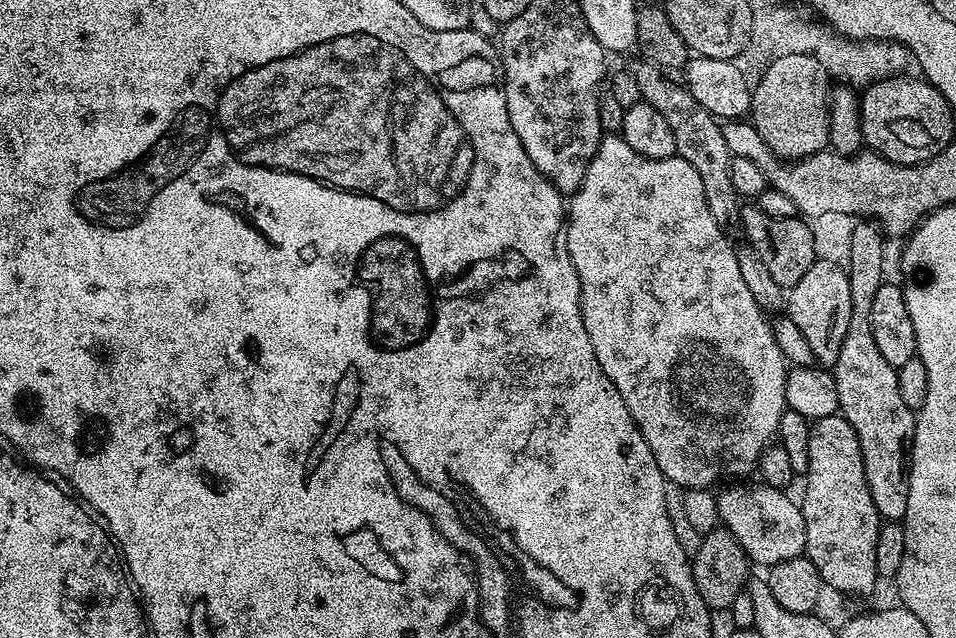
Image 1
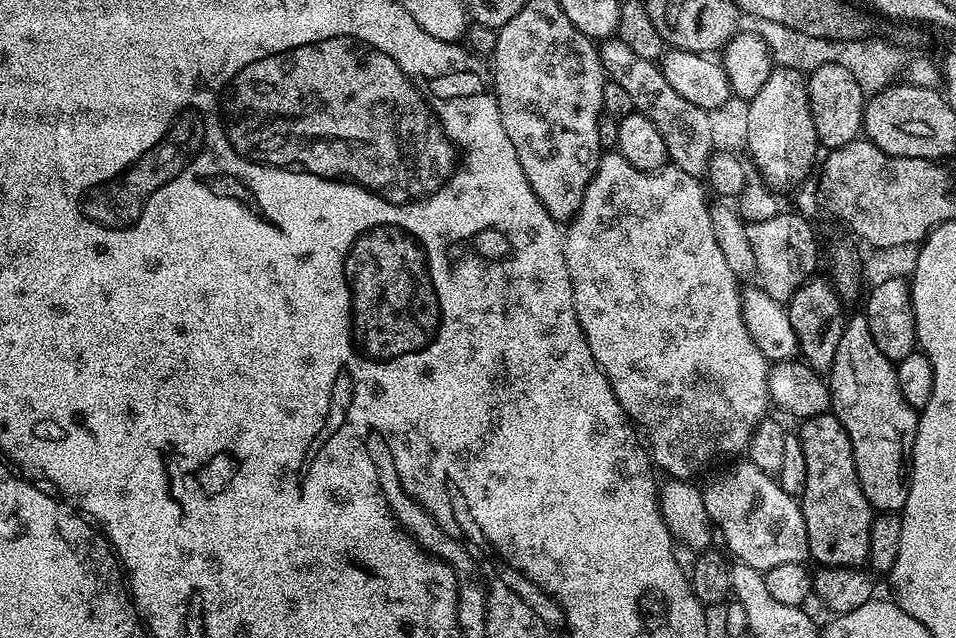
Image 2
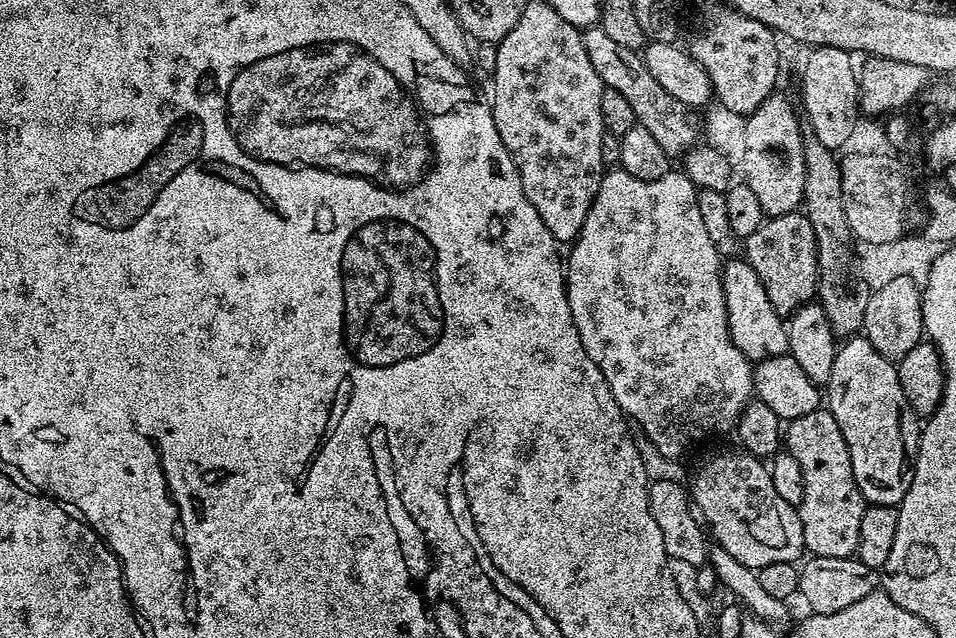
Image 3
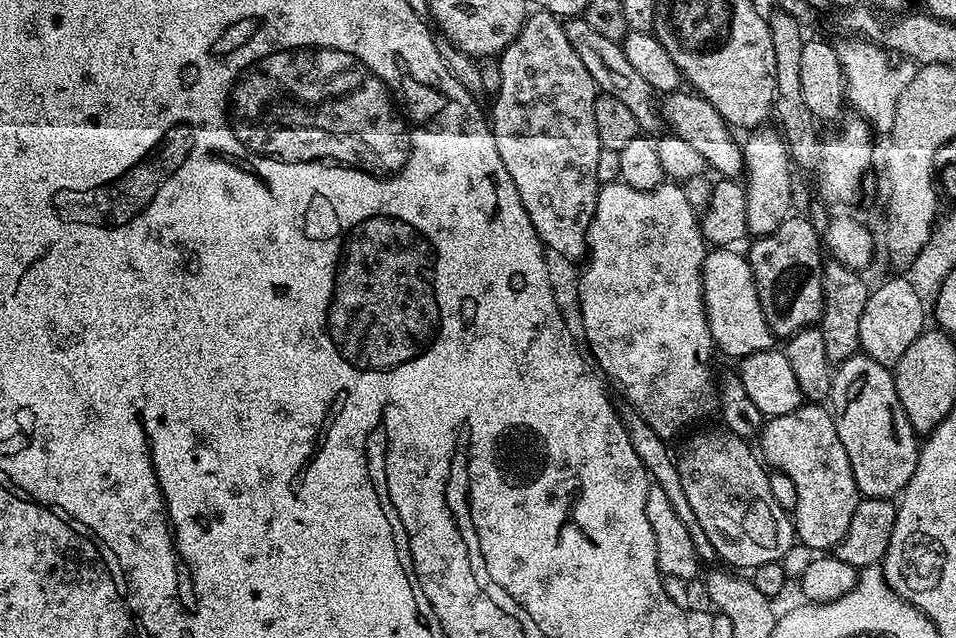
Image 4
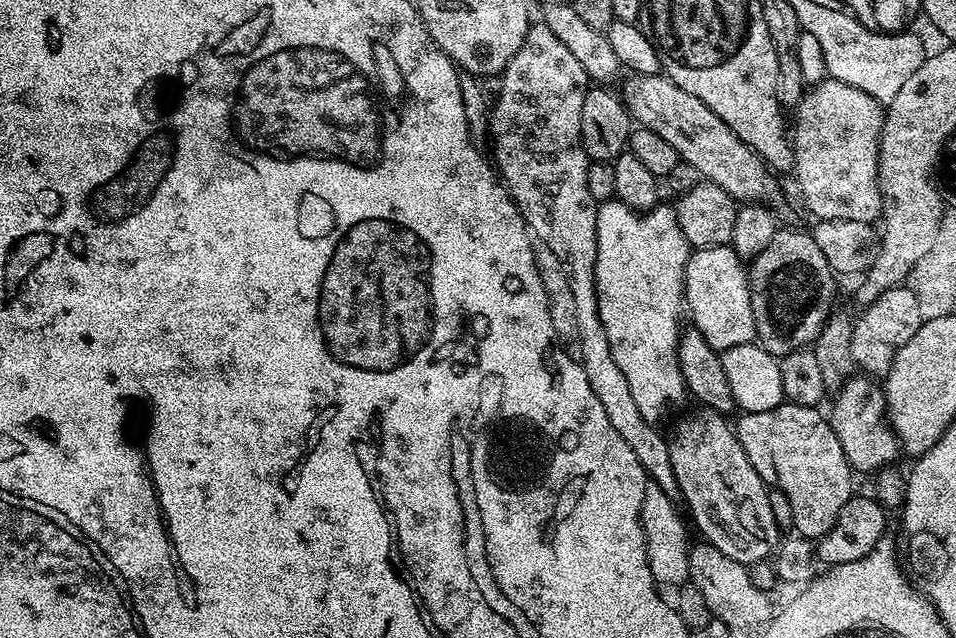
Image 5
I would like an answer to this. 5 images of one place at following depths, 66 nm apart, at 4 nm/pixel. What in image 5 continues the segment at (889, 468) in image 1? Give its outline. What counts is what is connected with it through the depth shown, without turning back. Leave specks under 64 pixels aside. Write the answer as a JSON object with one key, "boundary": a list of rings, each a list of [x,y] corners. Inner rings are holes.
{"boundary":[[[853,374],[840,392],[835,393],[834,400],[836,405],[830,411],[832,429],[834,434],[838,434],[838,442],[842,442],[842,450],[853,469],[857,473],[876,474],[883,468],[895,465],[895,460],[902,456],[902,449],[896,431],[888,423],[883,387],[867,374]]]}

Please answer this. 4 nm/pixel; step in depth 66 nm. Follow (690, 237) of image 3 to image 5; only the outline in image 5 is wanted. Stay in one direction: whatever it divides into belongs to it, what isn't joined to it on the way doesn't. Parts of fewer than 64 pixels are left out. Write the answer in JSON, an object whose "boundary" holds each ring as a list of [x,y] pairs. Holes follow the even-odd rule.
{"boundary":[[[618,199],[607,200],[601,203],[596,210],[596,233],[598,234],[598,258],[596,259],[596,297],[598,298],[598,314],[602,326],[606,330],[606,338],[610,342],[610,354],[614,362],[618,362],[618,370],[622,370],[622,375],[626,378],[626,383],[630,385],[630,394],[634,394],[634,402],[638,405],[638,410],[642,410],[642,418],[653,422],[660,422],[663,416],[668,416],[686,397],[686,381],[684,372],[680,369],[680,357],[678,355],[678,345],[682,339],[682,323],[680,324],[680,311],[685,311],[684,295],[684,271],[687,268],[687,260],[690,255],[690,245],[688,239],[684,237],[680,229],[680,223],[676,220],[676,208],[667,202],[661,202],[654,208],[647,210],[637,210]]]}

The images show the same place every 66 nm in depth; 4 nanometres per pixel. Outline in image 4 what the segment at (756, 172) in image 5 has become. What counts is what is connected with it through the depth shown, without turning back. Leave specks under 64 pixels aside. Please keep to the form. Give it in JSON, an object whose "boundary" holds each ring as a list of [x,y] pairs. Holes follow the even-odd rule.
{"boundary":[[[677,90],[667,93],[663,97],[664,105],[659,105],[658,111],[663,117],[663,123],[678,137],[686,138],[686,142],[690,142],[690,146],[694,146],[694,150],[698,150],[698,154],[702,154],[705,165],[709,169],[712,168],[724,178],[736,178],[744,172],[744,150],[732,135],[733,129],[727,122],[720,117],[718,110],[714,110],[714,106],[710,106],[710,102],[702,95],[695,91]]]}

